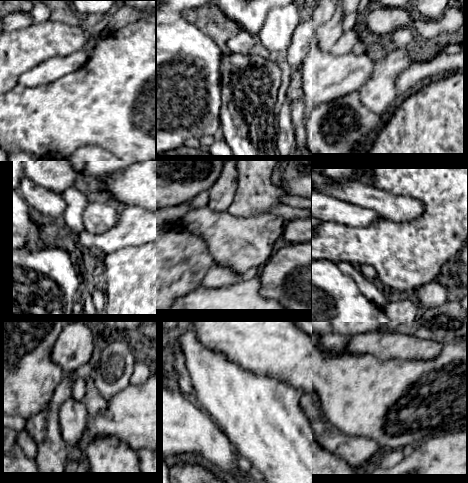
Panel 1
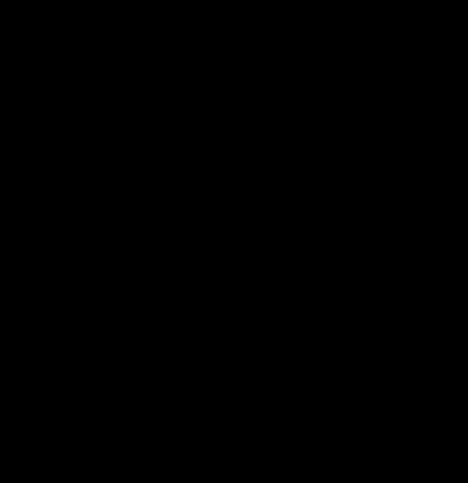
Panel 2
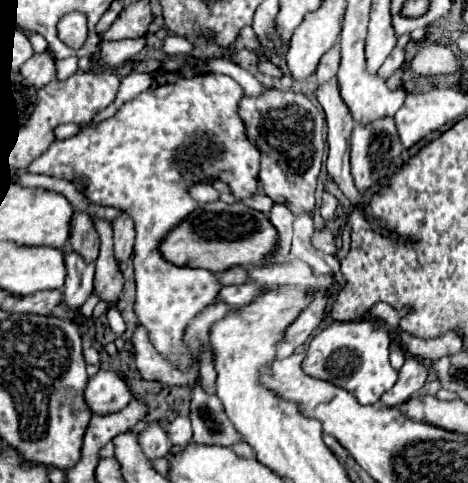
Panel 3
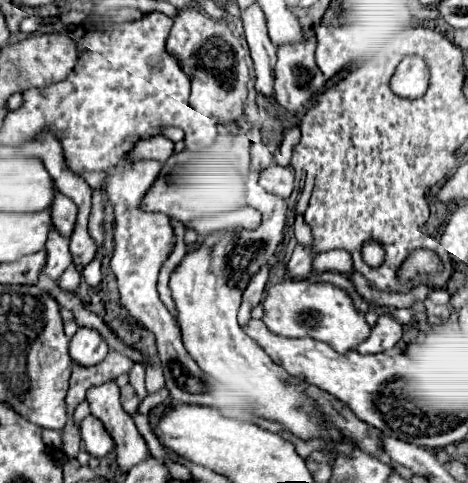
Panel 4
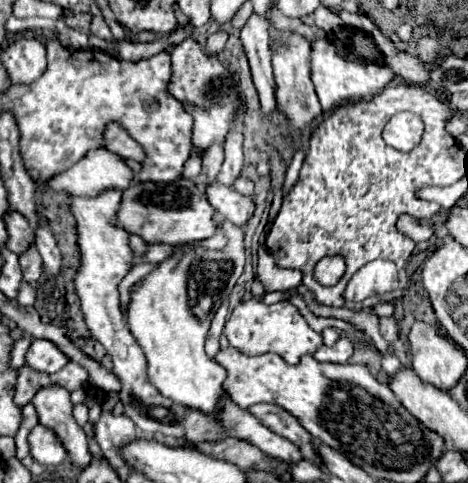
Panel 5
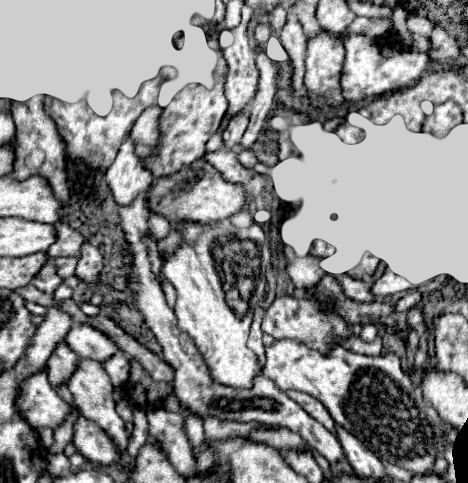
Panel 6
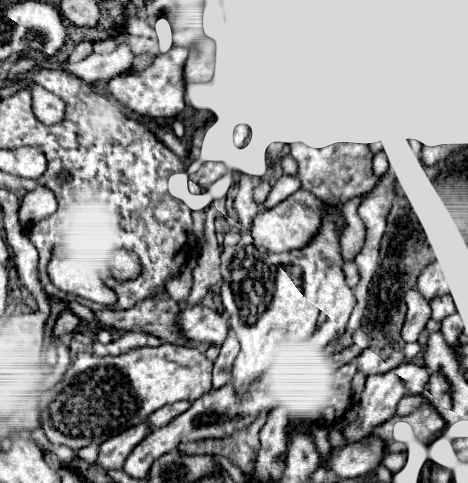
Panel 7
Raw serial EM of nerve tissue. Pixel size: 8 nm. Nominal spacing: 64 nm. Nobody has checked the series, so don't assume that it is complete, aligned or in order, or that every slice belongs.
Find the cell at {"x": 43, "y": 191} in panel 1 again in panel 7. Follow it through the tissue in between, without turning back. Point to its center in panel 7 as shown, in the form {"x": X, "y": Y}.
{"x": 452, "y": 327}

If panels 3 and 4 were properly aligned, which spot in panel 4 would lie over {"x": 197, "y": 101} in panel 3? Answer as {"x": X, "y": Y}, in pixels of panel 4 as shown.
{"x": 128, "y": 41}

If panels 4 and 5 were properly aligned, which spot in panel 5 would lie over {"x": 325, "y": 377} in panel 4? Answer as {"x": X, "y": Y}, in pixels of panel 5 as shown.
{"x": 280, "y": 390}

